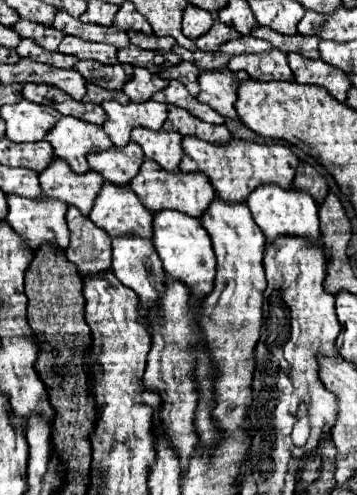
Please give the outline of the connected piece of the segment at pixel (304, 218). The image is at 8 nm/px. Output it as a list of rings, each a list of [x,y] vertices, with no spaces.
[[[268,184],[268,186],[260,186],[258,190],[254,190],[246,204],[252,212],[254,222],[260,226],[260,230],[266,238],[266,246],[270,246],[278,236],[302,236],[302,238],[308,238],[312,242],[320,238],[318,204],[306,192],[300,192],[294,188],[282,190],[280,186]]]

